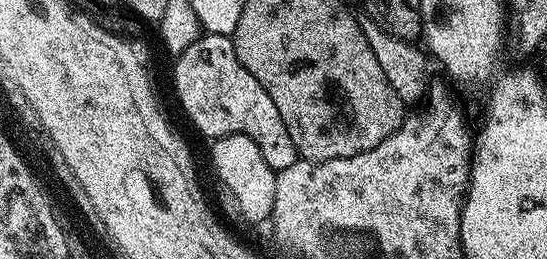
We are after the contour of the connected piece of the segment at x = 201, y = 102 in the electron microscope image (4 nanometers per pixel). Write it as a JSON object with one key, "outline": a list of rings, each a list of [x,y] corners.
{"outline":[[[200,34],[199,38],[181,52],[174,62],[175,95],[179,98],[179,103],[183,106],[183,111],[187,114],[188,121],[191,122],[201,134],[208,135],[208,140],[214,141],[226,135],[244,135],[245,137],[249,137],[253,141],[257,141],[257,149],[261,149],[261,157],[265,157],[265,162],[267,162],[275,172],[281,169],[289,169],[289,165],[293,165],[299,160],[299,154],[293,145],[293,137],[289,137],[289,129],[285,129],[285,121],[281,121],[281,113],[277,113],[277,105],[273,105],[273,97],[269,97],[269,93],[265,93],[265,89],[261,89],[261,81],[257,81],[257,77],[253,77],[253,73],[249,73],[249,69],[245,69],[245,65],[241,65],[241,61],[235,52],[235,46],[233,45],[231,36]]]}

